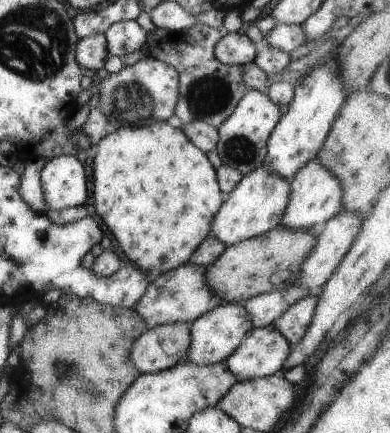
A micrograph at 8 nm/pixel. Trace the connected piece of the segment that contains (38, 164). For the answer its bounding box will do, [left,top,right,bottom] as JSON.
[18,158,49,213]

